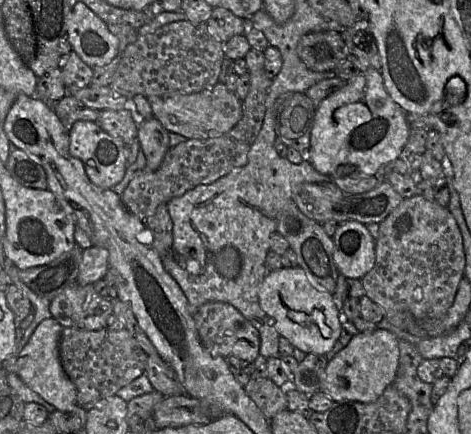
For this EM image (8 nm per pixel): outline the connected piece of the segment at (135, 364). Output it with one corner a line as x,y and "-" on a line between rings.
63,327
59,342
59,358
67,377
77,391
77,403
85,410
91,409
98,401
116,395
117,391
145,373
148,355
133,340
128,331
114,331
107,327
99,330
82,330

